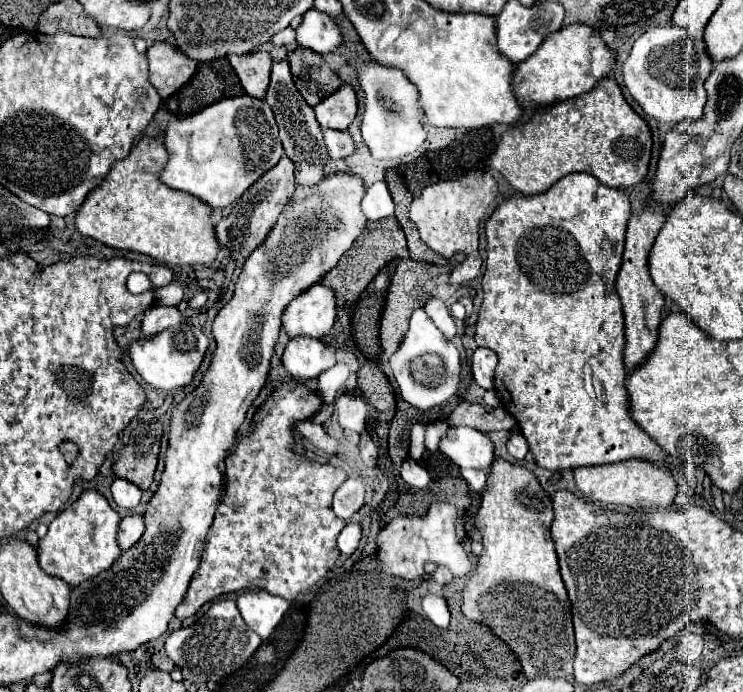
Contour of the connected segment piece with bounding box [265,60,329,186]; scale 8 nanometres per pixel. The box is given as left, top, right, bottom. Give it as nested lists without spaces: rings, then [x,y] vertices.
[[[281,60],[281,62],[273,64],[271,84],[269,84],[265,102],[275,112],[275,120],[277,120],[277,126],[279,126],[279,138],[283,142],[285,156],[291,158],[291,162],[295,164],[297,184],[301,184],[301,186],[319,184],[323,180],[323,176],[325,176],[323,168],[325,168],[325,164],[329,160],[327,158],[327,146],[323,146],[323,128],[315,120],[313,108],[303,100],[303,96],[295,88],[287,60]]]

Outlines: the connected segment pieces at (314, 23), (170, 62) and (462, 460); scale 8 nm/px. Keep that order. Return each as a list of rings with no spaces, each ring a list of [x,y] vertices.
[[[311,8],[303,14],[303,22],[297,28],[297,42],[303,48],[311,48],[313,52],[325,56],[343,46],[345,38],[341,34],[341,26],[333,18]]]
[[[153,42],[145,56],[149,60],[149,80],[163,100],[179,90],[197,68],[195,60],[181,54],[169,42]]]
[[[451,426],[439,442],[439,452],[459,468],[489,470],[493,462],[493,442],[489,436],[467,426]]]

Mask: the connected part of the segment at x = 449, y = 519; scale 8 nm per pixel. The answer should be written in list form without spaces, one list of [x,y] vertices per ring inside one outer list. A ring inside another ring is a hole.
[[[437,502],[427,508],[425,516],[405,516],[395,514],[389,524],[375,536],[377,556],[379,556],[379,570],[387,576],[399,576],[403,580],[425,580],[425,562],[435,562],[447,566],[453,574],[465,576],[471,570],[471,558],[459,544],[455,536],[455,518],[457,508],[449,502]]]

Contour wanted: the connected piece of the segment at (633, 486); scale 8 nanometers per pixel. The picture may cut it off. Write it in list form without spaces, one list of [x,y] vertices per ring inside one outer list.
[[[625,460],[605,466],[583,466],[573,470],[577,488],[591,500],[601,504],[617,504],[629,508],[669,508],[677,496],[677,480],[661,466],[647,460]]]

